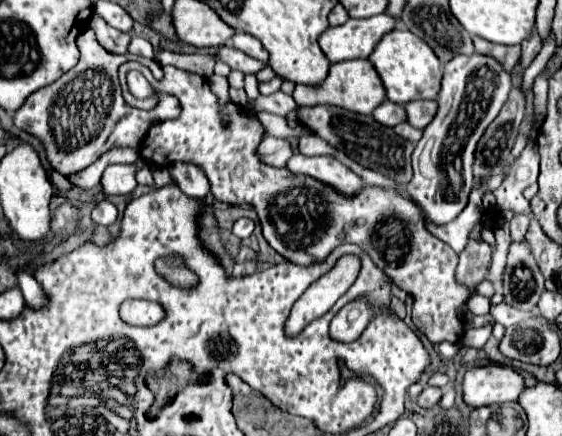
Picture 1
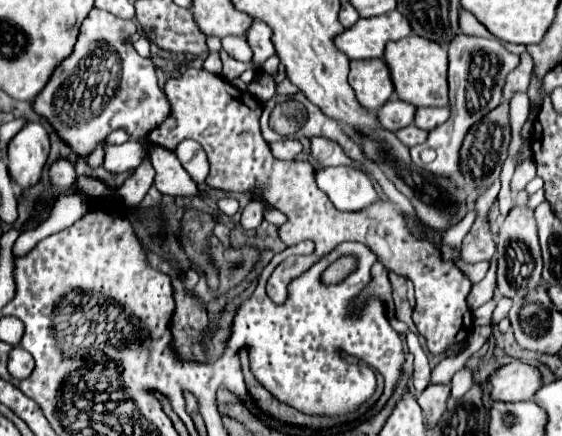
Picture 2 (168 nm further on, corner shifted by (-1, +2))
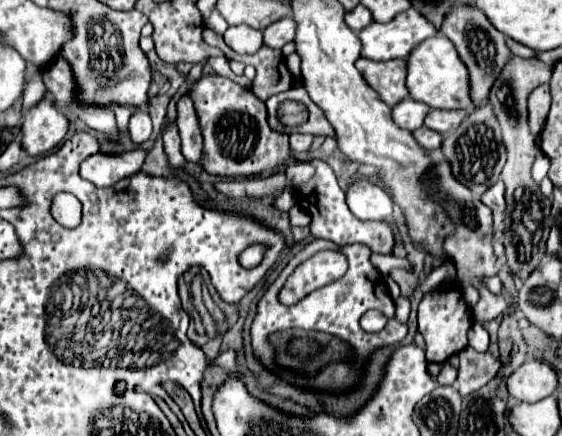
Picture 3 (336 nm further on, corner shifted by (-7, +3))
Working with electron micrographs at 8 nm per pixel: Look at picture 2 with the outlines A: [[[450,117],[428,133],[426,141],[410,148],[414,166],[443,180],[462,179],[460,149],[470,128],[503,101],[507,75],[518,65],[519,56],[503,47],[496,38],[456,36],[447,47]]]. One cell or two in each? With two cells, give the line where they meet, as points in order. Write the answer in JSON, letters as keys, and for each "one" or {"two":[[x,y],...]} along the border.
{"A":"one"}

